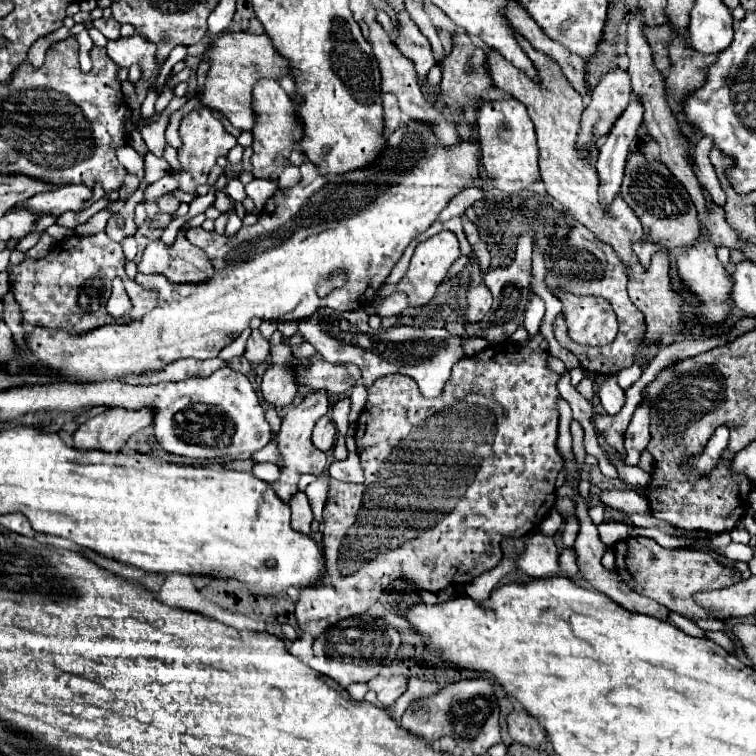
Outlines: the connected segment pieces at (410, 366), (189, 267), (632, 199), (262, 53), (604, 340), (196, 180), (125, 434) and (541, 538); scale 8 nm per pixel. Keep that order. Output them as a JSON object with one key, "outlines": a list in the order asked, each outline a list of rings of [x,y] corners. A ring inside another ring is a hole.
{"outlines":[[[[322,308],[310,318],[298,322],[298,332],[324,356],[326,362],[356,364],[362,370],[361,382],[367,389],[376,378],[400,372],[412,376],[426,398],[436,398],[442,394],[452,366],[458,362],[458,358],[464,358],[462,338],[452,336],[444,328],[394,326],[386,330],[372,330],[364,310],[338,312]]],[[[180,230],[176,242],[170,246],[162,244],[162,240],[148,242],[138,270],[142,274],[162,274],[174,284],[206,282],[214,276],[206,252],[186,240],[186,230]]],[[[630,152],[620,194],[624,202],[634,210],[634,214],[640,218],[642,228],[646,232],[642,244],[632,242],[632,250],[644,268],[648,268],[652,254],[660,250],[670,252],[676,248],[688,248],[698,238],[700,220],[698,220],[696,206],[690,194],[686,192],[686,188],[672,186],[672,172],[662,162],[648,160],[642,152]]],[[[224,32],[214,36],[208,44],[208,74],[202,90],[196,88],[200,104],[222,112],[232,126],[240,130],[254,128],[254,112],[252,112],[252,86],[260,78],[280,80],[282,74],[290,74],[288,60],[284,60],[272,46],[268,34],[246,34],[246,32]]],[[[562,288],[556,290],[556,298],[562,302],[568,336],[574,342],[586,346],[606,346],[616,338],[618,322],[610,302],[598,296],[568,294]]],[[[194,108],[188,116],[182,118],[182,124],[180,124],[180,138],[184,142],[184,146],[178,150],[178,158],[184,166],[182,172],[174,172],[172,176],[180,182],[180,190],[182,192],[196,192],[196,186],[200,184],[206,184],[208,180],[208,172],[210,168],[216,164],[218,156],[226,156],[228,150],[232,146],[236,146],[236,138],[230,136],[222,122],[206,108]]],[[[150,406],[142,410],[110,408],[78,426],[78,430],[72,434],[74,448],[116,454],[134,432],[150,426],[152,420],[154,414],[150,414]]],[[[536,530],[526,538],[524,550],[518,554],[516,568],[522,570],[530,578],[546,578],[558,570],[558,550],[552,536]]]]}

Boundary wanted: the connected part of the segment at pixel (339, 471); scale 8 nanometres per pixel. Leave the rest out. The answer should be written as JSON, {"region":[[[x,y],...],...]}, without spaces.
{"region":[[[350,452],[348,458],[342,460],[342,462],[332,462],[328,474],[330,474],[330,478],[342,480],[342,482],[356,482],[356,484],[360,484],[364,480],[364,472],[360,468],[360,460],[358,460],[356,452]]]}

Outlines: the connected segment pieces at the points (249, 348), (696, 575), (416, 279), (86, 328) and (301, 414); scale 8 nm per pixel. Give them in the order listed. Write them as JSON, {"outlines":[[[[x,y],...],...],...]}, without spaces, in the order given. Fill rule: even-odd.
{"outlines":[[[[252,330],[250,338],[248,338],[248,342],[246,342],[246,352],[244,352],[246,360],[252,362],[252,364],[260,364],[260,362],[266,360],[268,354],[270,354],[270,344],[268,344],[268,340],[262,338],[260,330]]],[[[628,538],[614,544],[616,554],[616,570],[626,580],[626,584],[658,604],[666,606],[668,610],[680,612],[682,616],[694,618],[710,618],[710,612],[700,608],[692,594],[702,590],[718,590],[728,588],[730,584],[740,580],[740,574],[730,566],[720,566],[708,552],[700,548],[682,548],[682,550],[666,550],[660,548],[654,540],[648,538]]],[[[440,232],[440,234],[428,238],[426,242],[420,242],[420,244],[416,246],[414,256],[412,256],[412,260],[410,260],[410,266],[408,266],[408,270],[406,270],[406,276],[404,276],[396,286],[384,284],[382,290],[378,292],[378,296],[380,296],[380,298],[386,298],[386,296],[390,296],[390,294],[394,294],[394,292],[402,292],[402,294],[408,296],[408,306],[412,306],[412,308],[426,306],[426,304],[432,300],[432,296],[434,296],[436,288],[440,286],[442,278],[446,276],[448,268],[452,266],[452,262],[454,262],[458,256],[460,256],[460,248],[458,248],[456,236],[454,236],[452,232]]],[[[98,232],[94,236],[70,236],[58,244],[54,244],[52,252],[40,260],[24,258],[20,264],[10,266],[10,284],[14,290],[14,300],[22,310],[22,326],[24,336],[30,336],[34,326],[44,328],[60,328],[70,334],[84,334],[104,324],[118,324],[106,312],[106,302],[110,298],[112,280],[126,280],[126,292],[132,300],[130,318],[138,318],[150,312],[156,306],[156,294],[140,290],[134,282],[128,280],[124,272],[126,258],[122,254],[122,246],[106,236],[106,232]]],[[[318,390],[318,392],[310,392],[298,406],[294,406],[292,410],[288,410],[288,414],[282,418],[282,428],[278,432],[278,452],[280,452],[280,476],[276,482],[272,482],[274,492],[278,494],[278,498],[282,498],[282,502],[290,502],[290,498],[298,492],[298,478],[302,474],[314,474],[320,476],[326,470],[328,464],[328,456],[322,450],[316,450],[310,434],[314,424],[328,412],[328,396],[326,392]]]]}

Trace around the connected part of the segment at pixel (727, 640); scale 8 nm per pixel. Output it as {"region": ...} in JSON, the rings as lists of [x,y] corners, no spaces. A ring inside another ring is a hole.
{"region":[[[705,631],[705,635],[708,639],[720,645],[729,652],[731,652],[734,649],[733,639],[725,632]]]}

